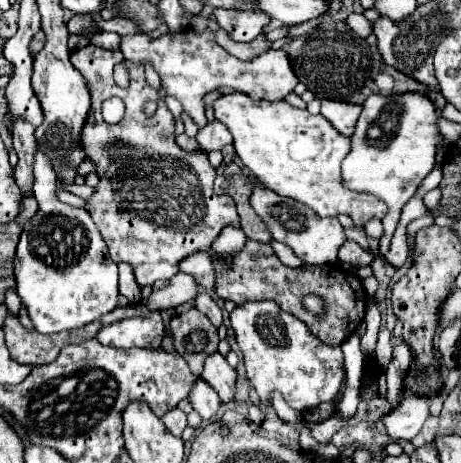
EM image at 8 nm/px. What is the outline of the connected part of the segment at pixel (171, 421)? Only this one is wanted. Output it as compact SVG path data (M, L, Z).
M171 409L171 411L167 411L165 415L163 415L163 423L165 423L165 427L175 435L175 437L181 437L181 433L183 433L183 429L187 427L187 415L181 411L181 409Z

